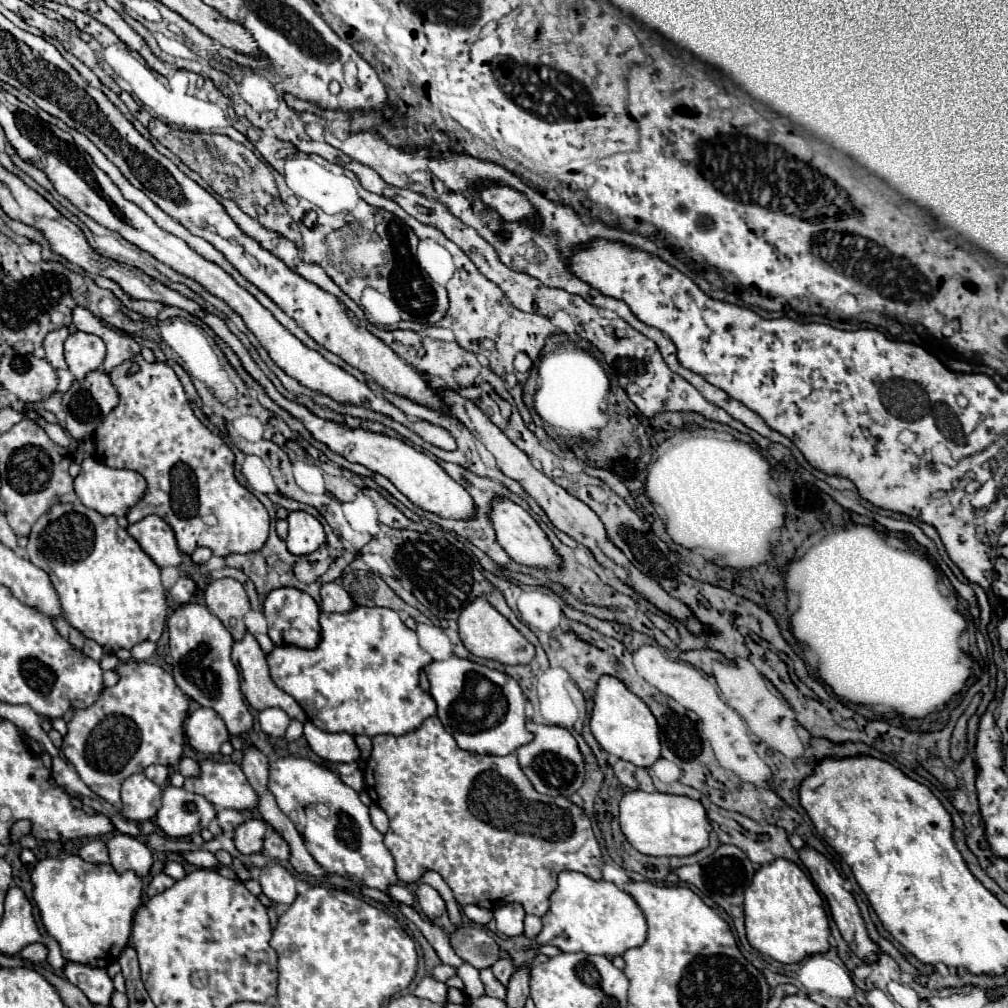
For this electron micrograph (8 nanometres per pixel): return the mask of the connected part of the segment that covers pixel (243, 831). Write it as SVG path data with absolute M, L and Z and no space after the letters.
M247 819L235 829L235 847L241 853L259 853L263 849L263 839L267 833L267 823L261 819Z

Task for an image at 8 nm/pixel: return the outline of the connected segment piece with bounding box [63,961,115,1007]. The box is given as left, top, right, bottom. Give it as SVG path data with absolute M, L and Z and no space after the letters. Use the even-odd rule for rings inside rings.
M67 961L63 967L63 975L75 987L79 987L93 1005L111 1005L111 995L115 993L115 987L107 969Z

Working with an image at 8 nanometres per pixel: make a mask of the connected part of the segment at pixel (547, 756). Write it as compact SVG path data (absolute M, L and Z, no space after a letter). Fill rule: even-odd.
M533 721L527 723L527 731L531 731L535 735L535 739L529 745L519 747L517 757L519 757L519 765L521 765L523 773L533 783L533 787L545 795L569 797L569 795L577 793L577 789L583 785L585 769L583 769L583 757L579 753L575 737L565 727L537 725Z

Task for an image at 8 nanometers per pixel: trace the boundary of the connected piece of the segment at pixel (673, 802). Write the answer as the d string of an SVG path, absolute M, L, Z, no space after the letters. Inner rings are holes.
M629 791L621 799L621 831L627 841L645 855L693 855L709 845L709 819L705 807L689 797L671 793Z

